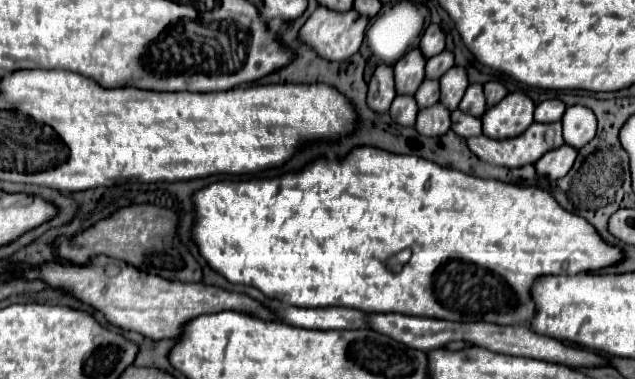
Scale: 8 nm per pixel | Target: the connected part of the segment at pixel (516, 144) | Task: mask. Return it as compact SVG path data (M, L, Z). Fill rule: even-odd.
M533 123L525 133L513 139L495 141L485 135L467 139L469 149L487 163L505 167L523 167L535 163L547 151L563 145L561 123ZM549 137L549 143L547 143Z

